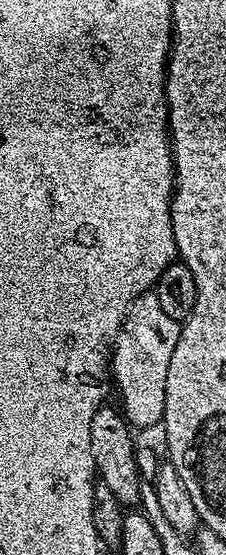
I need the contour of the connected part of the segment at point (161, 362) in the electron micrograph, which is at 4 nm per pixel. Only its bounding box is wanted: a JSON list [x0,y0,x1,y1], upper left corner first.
[111,292,182,429]

